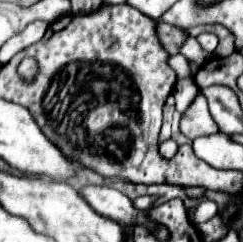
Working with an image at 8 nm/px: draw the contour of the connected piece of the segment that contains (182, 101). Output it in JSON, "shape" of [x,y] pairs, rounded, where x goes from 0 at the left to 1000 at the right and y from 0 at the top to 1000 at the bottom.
{"shape":[[[745,331],[745,339],[728,339],[720,347],[720,372],[712,372],[728,463],[761,471],[770,446],[794,430],[794,413],[802,413],[811,388],[819,388],[819,364],[802,355],[794,331]]]}

